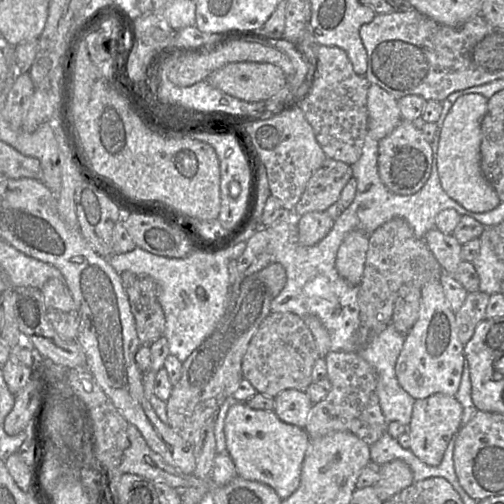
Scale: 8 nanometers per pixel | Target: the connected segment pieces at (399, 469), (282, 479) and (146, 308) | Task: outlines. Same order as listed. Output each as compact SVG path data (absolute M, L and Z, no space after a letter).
M397 459L380 466L374 488L379 499L385 502L412 484L413 474L409 465Z
M237 402L228 410L224 432L227 452L235 464L238 477L270 486L281 500L298 488L302 463L311 442L305 429L281 421L273 410L252 409L246 402Z
M131 272L120 273L124 291L127 294L140 345L151 345L164 335L165 315L161 304L142 294L138 277Z

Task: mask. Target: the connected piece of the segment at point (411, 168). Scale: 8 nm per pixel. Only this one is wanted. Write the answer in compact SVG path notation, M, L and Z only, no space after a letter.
M401 119L395 128L378 141L378 172L384 185L392 192L408 195L417 192L427 181L432 162L431 144L412 121Z

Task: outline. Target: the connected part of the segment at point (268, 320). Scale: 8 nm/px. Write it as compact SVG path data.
M271 312L261 323L252 337L242 360L242 374L258 393L275 398L287 389L305 392L312 383L311 373L315 361L319 358L315 340L303 319L291 312Z

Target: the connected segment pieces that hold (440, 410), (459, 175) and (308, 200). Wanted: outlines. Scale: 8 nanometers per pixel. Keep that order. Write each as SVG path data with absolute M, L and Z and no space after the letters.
M436 393L427 398L415 400L408 425L409 450L423 463L429 466L438 466L442 462L450 440L461 428L462 414L462 405L455 396Z
M480 94L459 97L447 114L440 132L437 168L443 190L465 209L485 213L501 202L492 185L481 171L481 122L487 111L488 99Z
M329 157L315 170L293 208L297 216L311 211L325 211L338 201L340 193L352 176L351 165Z

